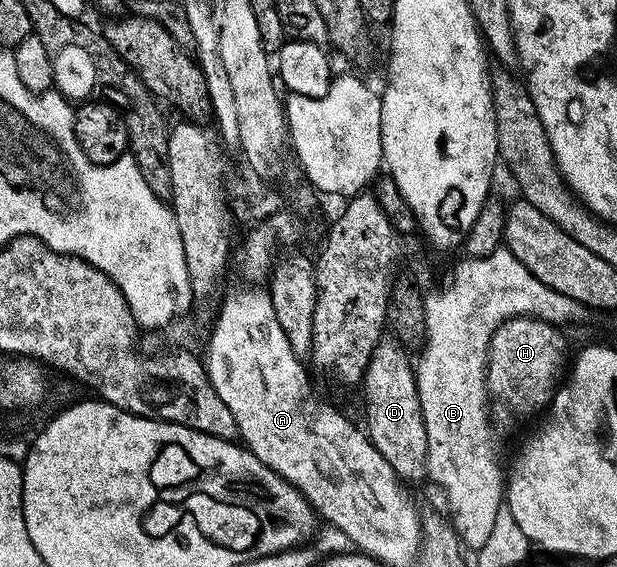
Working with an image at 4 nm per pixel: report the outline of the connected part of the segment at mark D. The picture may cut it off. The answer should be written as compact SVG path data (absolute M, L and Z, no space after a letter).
M392 339L377 344L365 369L365 422L369 442L383 455L391 471L402 482L425 481L427 467L427 427L419 403L417 374L410 354Z

